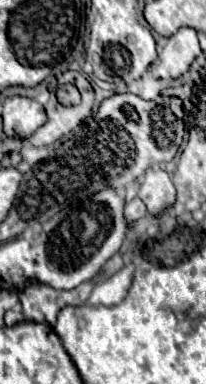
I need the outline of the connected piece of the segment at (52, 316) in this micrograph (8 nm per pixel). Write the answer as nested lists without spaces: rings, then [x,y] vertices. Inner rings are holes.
[[[26,281],[24,289],[20,289],[18,297],[22,303],[22,313],[26,321],[36,323],[56,323],[56,315],[66,305],[78,305],[84,303],[90,295],[90,281],[78,285],[72,291],[58,291],[50,285],[44,285],[40,281]],[[38,307],[50,307],[50,309],[38,309]]]

